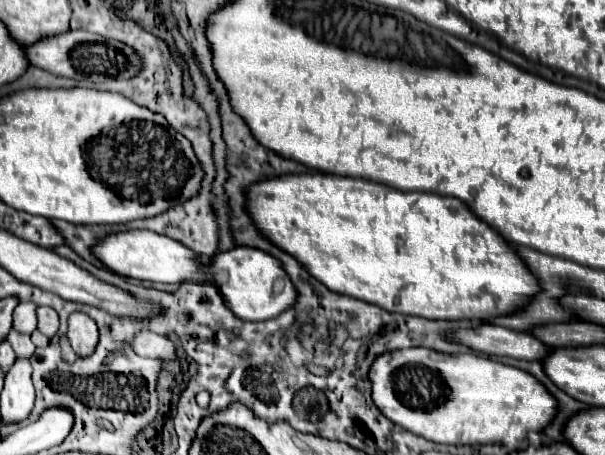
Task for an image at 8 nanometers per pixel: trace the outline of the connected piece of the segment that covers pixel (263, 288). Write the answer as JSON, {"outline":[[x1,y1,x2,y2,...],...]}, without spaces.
{"outline":[[121,231,107,235,93,253,115,273,141,281,161,281,161,283,209,283,219,289,219,295,227,309,245,321,267,321,283,311,295,307,297,291,291,283,287,271,273,255,255,249,237,245,229,251,215,253,207,263,199,263,189,247,183,243,159,235,153,231]]}

